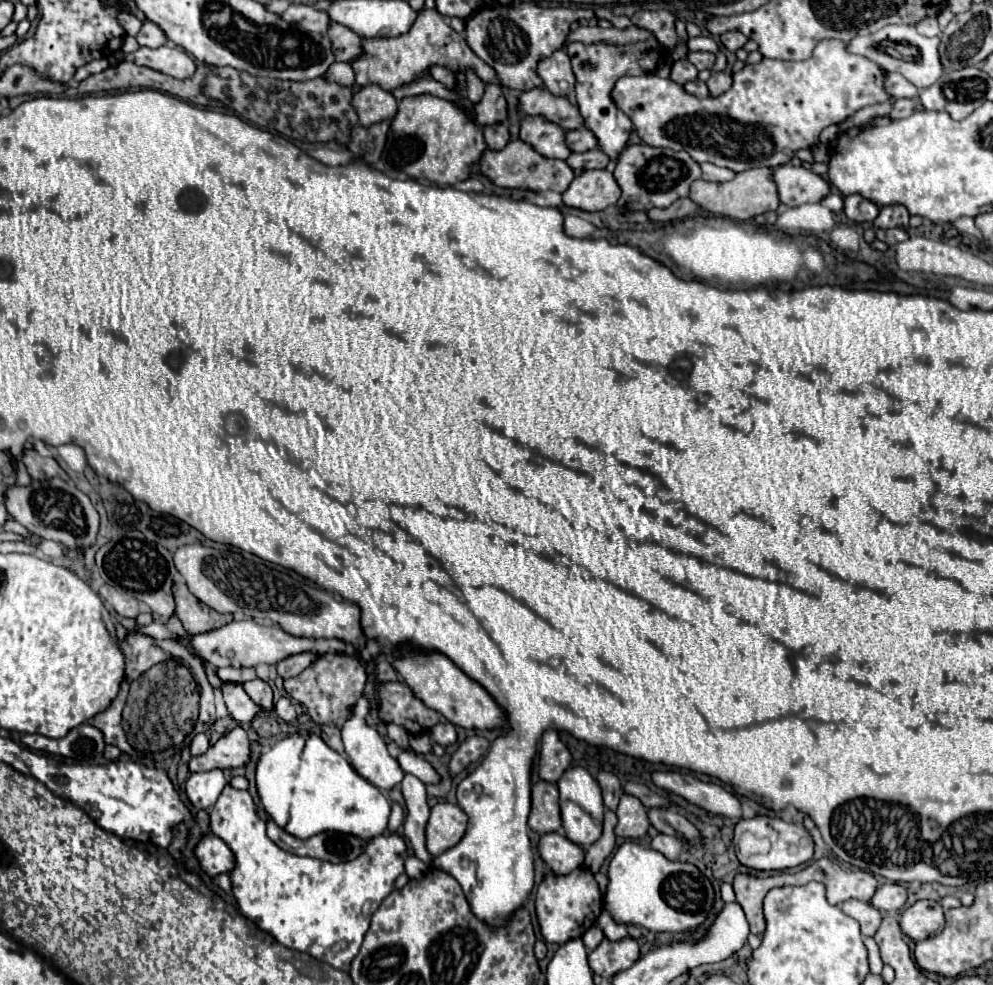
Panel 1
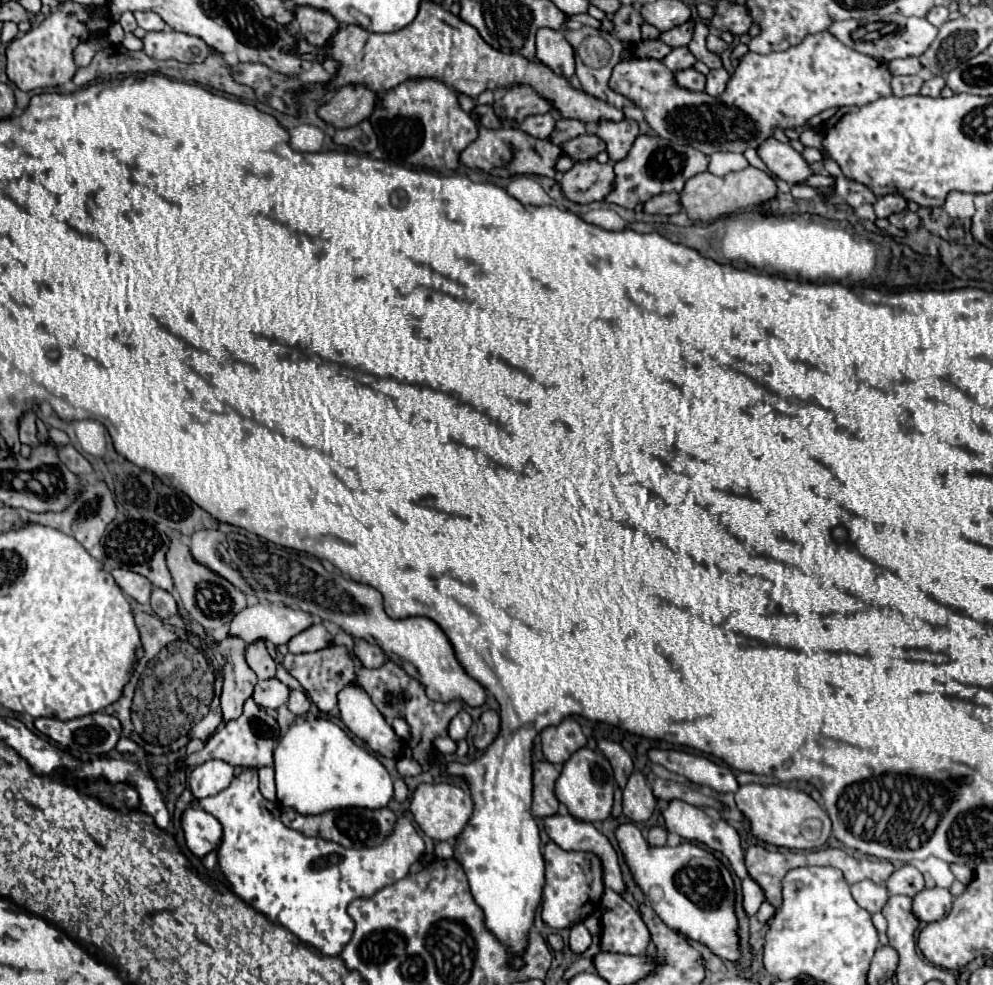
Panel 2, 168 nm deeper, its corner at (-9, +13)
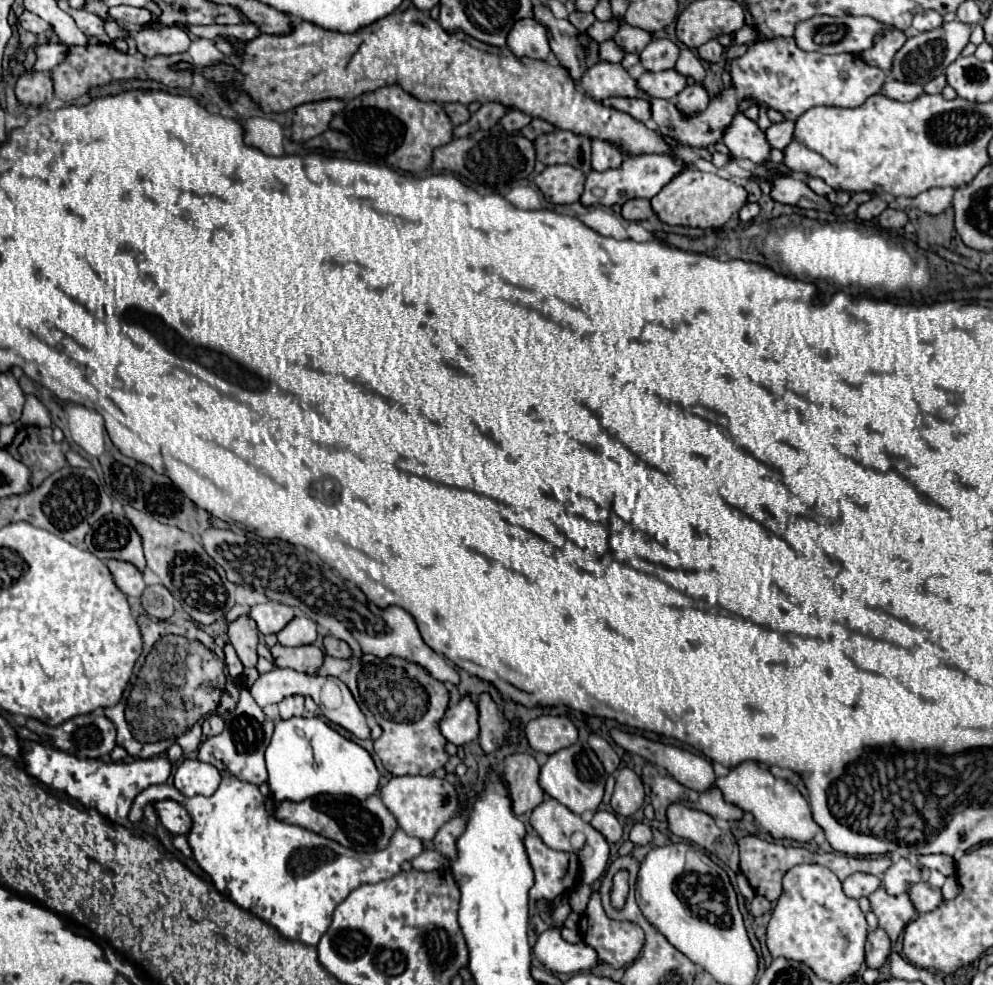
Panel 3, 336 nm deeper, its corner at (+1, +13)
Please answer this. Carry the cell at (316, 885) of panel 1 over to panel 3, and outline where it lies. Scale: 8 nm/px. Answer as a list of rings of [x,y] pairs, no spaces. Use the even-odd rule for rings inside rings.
[[[224,775],[212,797],[184,797],[172,785],[144,789],[130,811],[130,821],[142,817],[142,807],[150,801],[178,801],[192,815],[188,843],[198,865],[212,877],[214,887],[236,905],[252,911],[280,931],[286,939],[318,945],[332,921],[332,911],[350,891],[364,883],[378,883],[400,873],[404,861],[422,853],[422,841],[398,829],[390,845],[374,853],[358,853],[340,843],[316,835],[308,829],[282,823],[274,817],[274,801],[264,797],[256,785]]]

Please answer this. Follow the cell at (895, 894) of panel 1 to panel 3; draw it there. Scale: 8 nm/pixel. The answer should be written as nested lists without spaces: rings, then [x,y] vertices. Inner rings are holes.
[[[898,859],[882,875],[882,885],[890,895],[902,895],[910,889],[910,885],[918,881],[920,881],[920,871],[908,859]]]

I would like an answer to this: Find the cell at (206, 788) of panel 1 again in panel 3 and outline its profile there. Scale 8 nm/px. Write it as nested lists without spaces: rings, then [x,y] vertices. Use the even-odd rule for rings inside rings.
[[[186,759],[174,771],[174,787],[186,797],[194,795],[210,797],[216,793],[218,785],[220,785],[220,771],[210,763],[202,763],[198,759]]]

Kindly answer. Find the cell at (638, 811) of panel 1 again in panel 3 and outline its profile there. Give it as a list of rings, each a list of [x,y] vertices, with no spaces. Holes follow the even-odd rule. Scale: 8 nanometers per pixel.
[[[624,767],[616,775],[616,787],[612,793],[612,809],[618,815],[630,817],[644,805],[644,785],[640,777]]]

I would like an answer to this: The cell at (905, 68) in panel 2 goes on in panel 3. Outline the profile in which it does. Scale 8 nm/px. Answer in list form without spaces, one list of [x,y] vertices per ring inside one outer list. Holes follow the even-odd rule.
[[[902,31],[886,33],[884,37],[876,37],[874,47],[866,49],[862,53],[862,59],[872,67],[878,67],[882,71],[890,71],[892,69],[892,59],[904,43],[906,43],[906,35]]]

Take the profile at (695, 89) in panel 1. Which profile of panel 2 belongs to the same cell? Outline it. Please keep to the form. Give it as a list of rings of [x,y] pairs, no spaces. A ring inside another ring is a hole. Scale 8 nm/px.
[[[696,69],[676,71],[674,81],[678,87],[684,87],[688,91],[704,91],[704,85],[706,85],[706,77],[702,73],[698,73]]]

